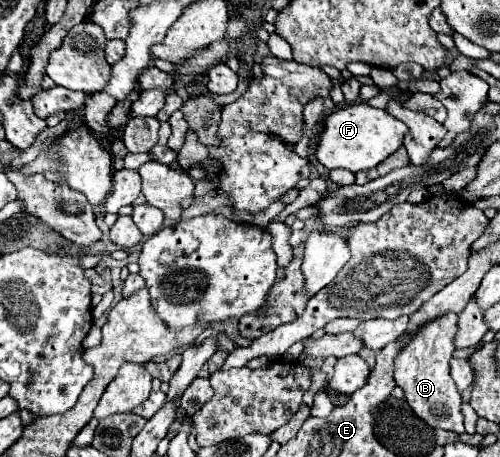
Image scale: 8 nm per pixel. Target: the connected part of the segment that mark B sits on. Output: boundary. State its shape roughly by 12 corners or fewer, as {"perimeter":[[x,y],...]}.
{"perimeter":[[457,314],[399,338],[395,382],[431,428],[465,432],[449,374]]}

